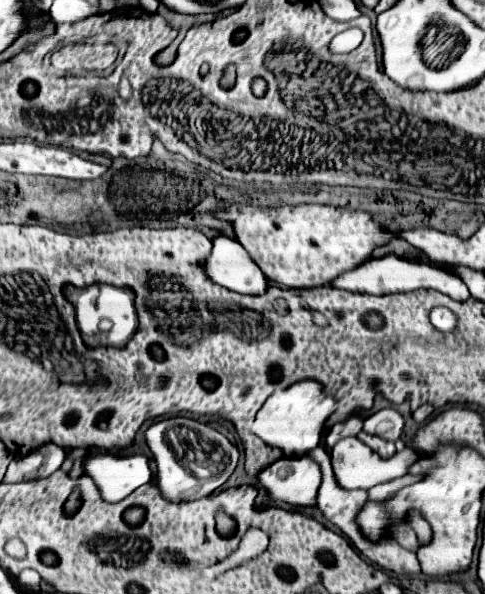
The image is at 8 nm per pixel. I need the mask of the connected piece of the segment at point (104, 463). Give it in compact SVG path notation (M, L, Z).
M93 454L83 460L83 472L93 478L107 502L119 502L151 480L149 460L141 454Z

